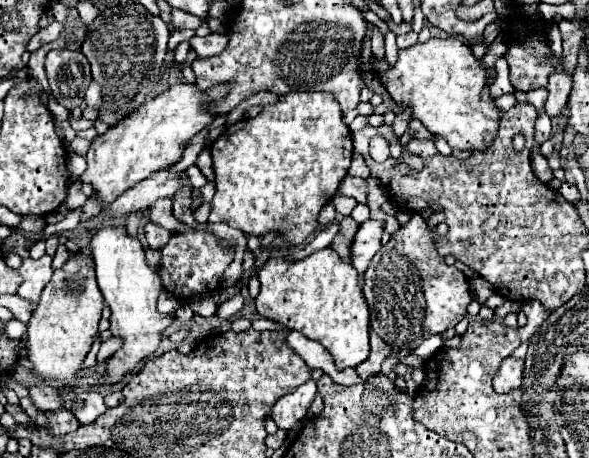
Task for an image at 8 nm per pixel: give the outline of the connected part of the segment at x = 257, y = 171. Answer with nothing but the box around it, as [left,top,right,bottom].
[208,92,352,246]

